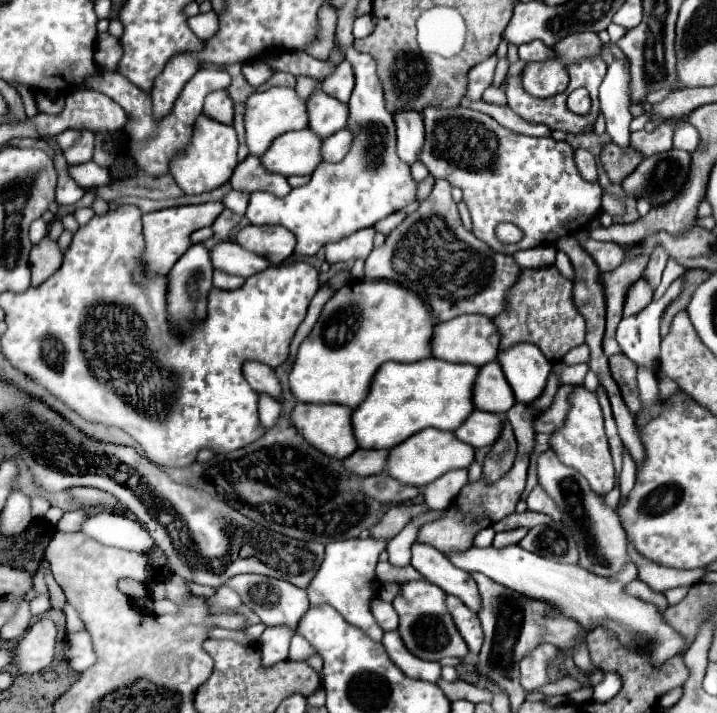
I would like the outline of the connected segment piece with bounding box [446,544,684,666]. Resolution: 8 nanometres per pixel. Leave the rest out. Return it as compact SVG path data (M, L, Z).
M518 544L504 546L504 548L470 546L468 550L448 552L446 558L454 566L458 566L470 574L480 572L510 590L516 590L524 596L552 604L556 610L560 610L568 618L574 618L588 630L592 630L596 626L604 626L604 628L612 630L624 646L630 646L634 640L650 642L650 656L652 656L654 666L660 666L662 662L666 662L668 658L672 658L674 654L684 650L684 640L672 626L666 624L662 612L656 610L656 606L652 606L650 602L642 602L634 596L628 596L624 592L624 586L638 578L637 568L633 563L624 566L620 570L620 574L602 578L602 576L596 576L596 574L584 570L582 566L558 564L558 562L552 562L538 554L532 554L524 548L520 548Z

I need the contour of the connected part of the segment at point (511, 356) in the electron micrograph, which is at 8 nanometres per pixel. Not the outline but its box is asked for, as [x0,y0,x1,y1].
[496,342,552,402]

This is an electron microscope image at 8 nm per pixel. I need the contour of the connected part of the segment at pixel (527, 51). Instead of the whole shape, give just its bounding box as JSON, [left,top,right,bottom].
[518,40,555,62]

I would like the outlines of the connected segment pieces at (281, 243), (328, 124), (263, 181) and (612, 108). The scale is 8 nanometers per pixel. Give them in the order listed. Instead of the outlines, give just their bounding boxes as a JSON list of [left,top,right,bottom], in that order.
[[236,226,296,262],[306,88,348,140],[230,156,292,196],[600,60,630,148]]

